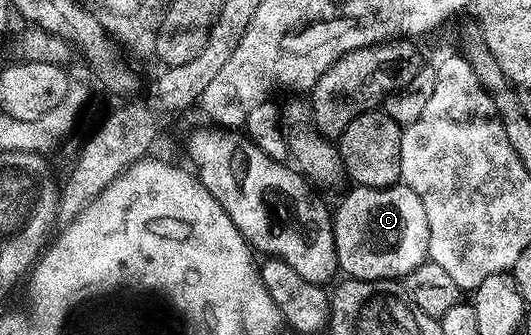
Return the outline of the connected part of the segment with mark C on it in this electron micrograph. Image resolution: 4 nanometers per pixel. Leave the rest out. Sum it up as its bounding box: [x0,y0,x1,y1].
[331,183,430,281]

